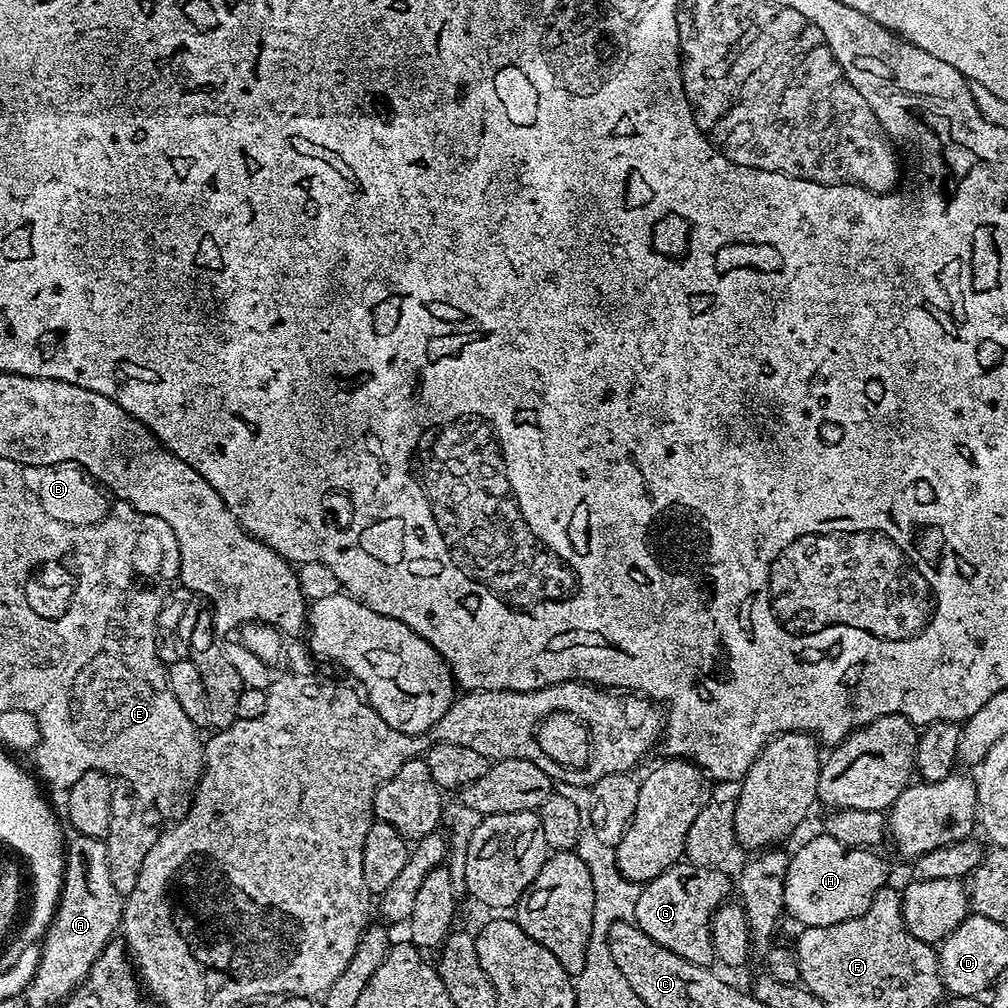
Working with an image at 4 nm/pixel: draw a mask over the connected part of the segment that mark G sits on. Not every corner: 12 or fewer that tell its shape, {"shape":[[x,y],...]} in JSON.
{"shape":[[673,864],[641,887],[634,923],[695,964],[717,959],[727,874]]}

